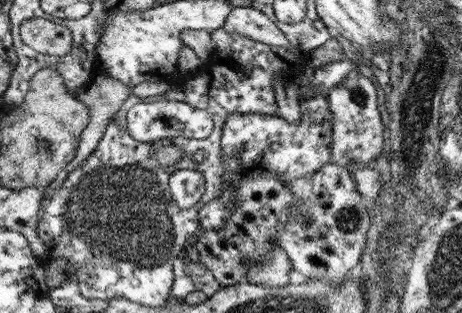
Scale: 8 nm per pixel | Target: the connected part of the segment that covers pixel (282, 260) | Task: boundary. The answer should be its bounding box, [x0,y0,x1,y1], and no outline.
[243,239,293,289]

